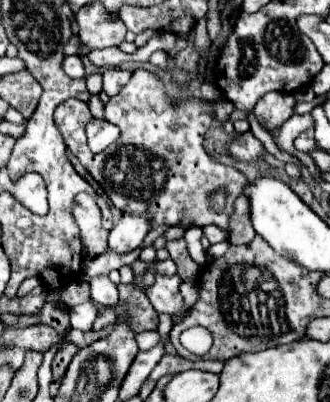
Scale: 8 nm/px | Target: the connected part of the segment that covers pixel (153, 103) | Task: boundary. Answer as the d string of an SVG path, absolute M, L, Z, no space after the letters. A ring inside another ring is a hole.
M136 70L130 78L130 82L106 102L106 120L116 124L120 128L120 138L102 154L92 154L88 144L86 144L86 122L90 120L90 110L84 102L80 100L66 100L64 104L58 106L54 112L56 126L62 132L64 144L70 148L70 152L84 164L84 168L94 176L94 180L104 188L112 204L122 210L122 212L142 212L142 214L154 214L154 226L160 224L170 224L170 226L182 226L182 228L192 228L192 226L206 226L206 224L216 224L220 228L228 228L228 220L234 210L234 200L242 194L242 188L246 186L246 176L240 174L232 166L224 166L214 162L204 146L202 138L212 124L214 102L198 102L198 100L186 100L180 106L172 104L168 96L162 90L160 78L146 70ZM224 188L226 192L226 208L220 214L214 214L214 208L210 208L210 192L216 192Z

